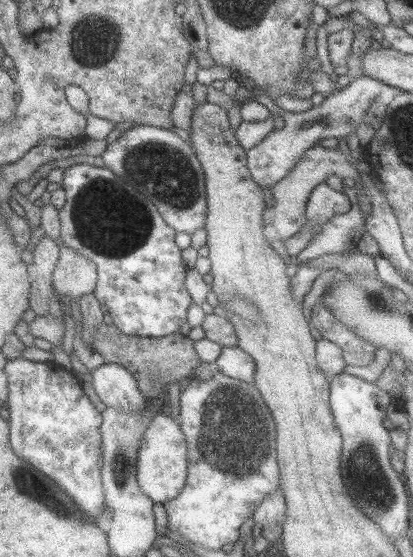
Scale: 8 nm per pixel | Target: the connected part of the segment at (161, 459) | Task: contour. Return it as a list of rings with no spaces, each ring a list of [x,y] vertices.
[[[153,413],[152,422],[142,437],[138,460],[137,481],[140,488],[154,501],[172,501],[184,488],[188,476],[188,443],[180,423],[166,414]]]

